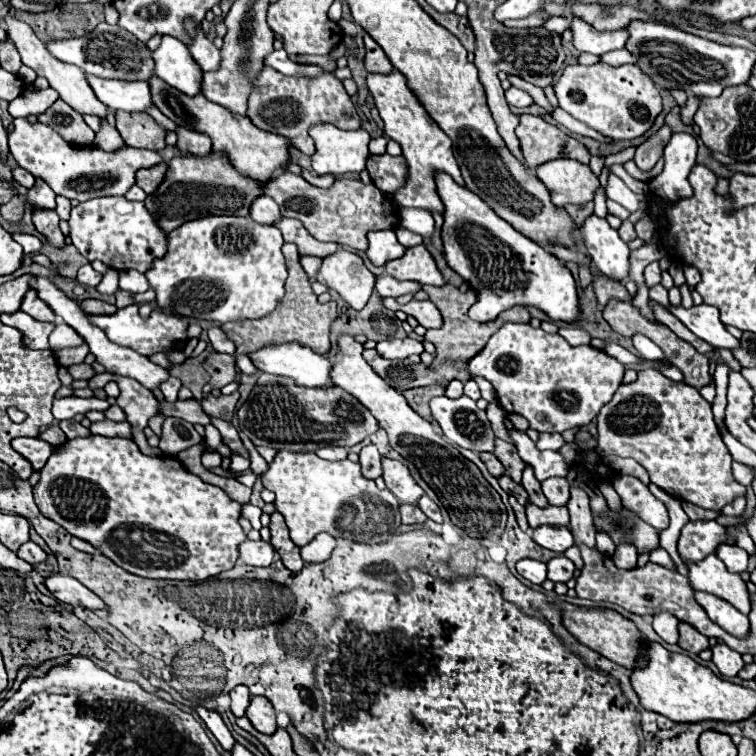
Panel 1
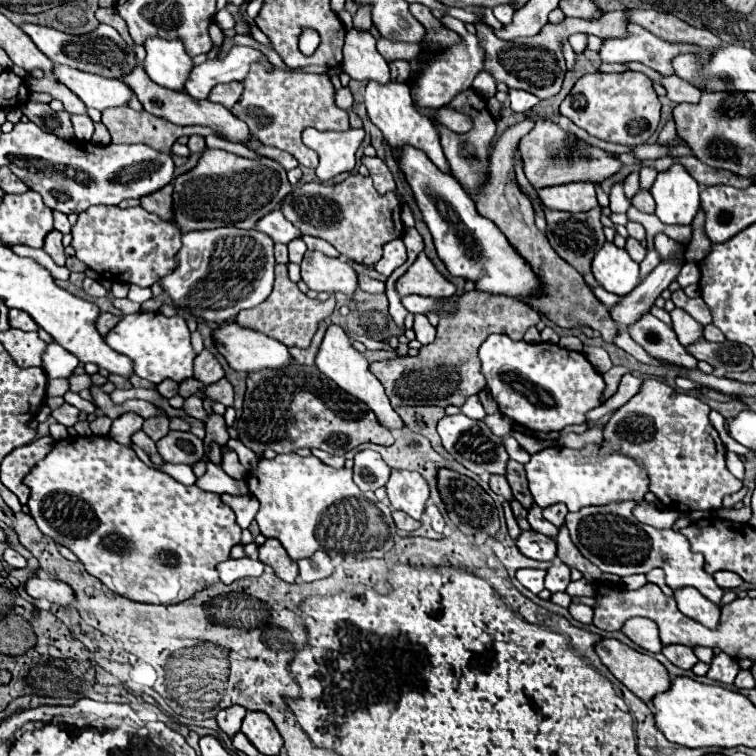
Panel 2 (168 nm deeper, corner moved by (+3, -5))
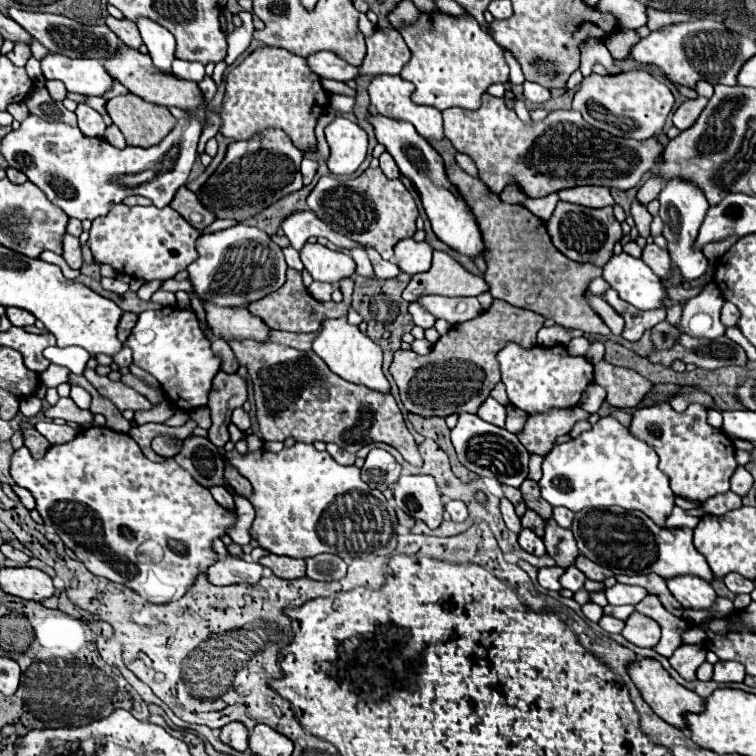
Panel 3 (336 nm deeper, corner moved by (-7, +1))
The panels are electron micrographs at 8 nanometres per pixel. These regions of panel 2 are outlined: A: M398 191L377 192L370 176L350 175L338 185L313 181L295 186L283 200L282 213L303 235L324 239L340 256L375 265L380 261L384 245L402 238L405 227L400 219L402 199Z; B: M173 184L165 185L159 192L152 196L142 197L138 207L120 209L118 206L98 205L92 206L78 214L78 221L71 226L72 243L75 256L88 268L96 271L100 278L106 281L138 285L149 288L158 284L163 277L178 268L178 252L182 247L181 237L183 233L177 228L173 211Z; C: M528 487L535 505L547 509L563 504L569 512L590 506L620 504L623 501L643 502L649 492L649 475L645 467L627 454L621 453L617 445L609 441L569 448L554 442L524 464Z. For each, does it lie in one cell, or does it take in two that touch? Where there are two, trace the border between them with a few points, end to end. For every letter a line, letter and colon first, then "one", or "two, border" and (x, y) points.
A: one
B: two, border (139, 205), (155, 212), (163, 220), (173, 223)
C: one

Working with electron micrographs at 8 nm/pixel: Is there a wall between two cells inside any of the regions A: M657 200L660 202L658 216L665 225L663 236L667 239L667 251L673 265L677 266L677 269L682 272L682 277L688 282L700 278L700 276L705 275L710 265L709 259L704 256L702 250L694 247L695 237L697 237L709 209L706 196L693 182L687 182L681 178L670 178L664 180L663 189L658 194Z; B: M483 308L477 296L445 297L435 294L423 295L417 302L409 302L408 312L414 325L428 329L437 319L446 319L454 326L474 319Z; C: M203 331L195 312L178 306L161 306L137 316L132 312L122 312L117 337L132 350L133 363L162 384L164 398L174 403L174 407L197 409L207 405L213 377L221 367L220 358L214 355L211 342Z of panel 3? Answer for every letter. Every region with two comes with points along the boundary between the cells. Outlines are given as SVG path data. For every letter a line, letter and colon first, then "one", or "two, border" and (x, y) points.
A: one
B: two, border (417, 301), (426, 310), (436, 319)
C: two, border (137, 316), (131, 329), (125, 342)

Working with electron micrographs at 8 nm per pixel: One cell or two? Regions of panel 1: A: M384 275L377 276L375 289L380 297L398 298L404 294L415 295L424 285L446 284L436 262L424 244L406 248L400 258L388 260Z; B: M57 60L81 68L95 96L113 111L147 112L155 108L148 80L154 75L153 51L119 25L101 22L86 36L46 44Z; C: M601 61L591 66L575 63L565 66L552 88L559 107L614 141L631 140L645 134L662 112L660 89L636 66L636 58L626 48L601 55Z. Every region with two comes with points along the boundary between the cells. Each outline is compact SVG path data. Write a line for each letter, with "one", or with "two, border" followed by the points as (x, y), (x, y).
A: two, border (385, 274), (398, 280), (418, 280), (423, 285)
B: two, border (86, 75), (91, 74), (121, 80), (147, 81)
C: two, border (600, 61), (614, 66), (622, 63), (635, 64)

